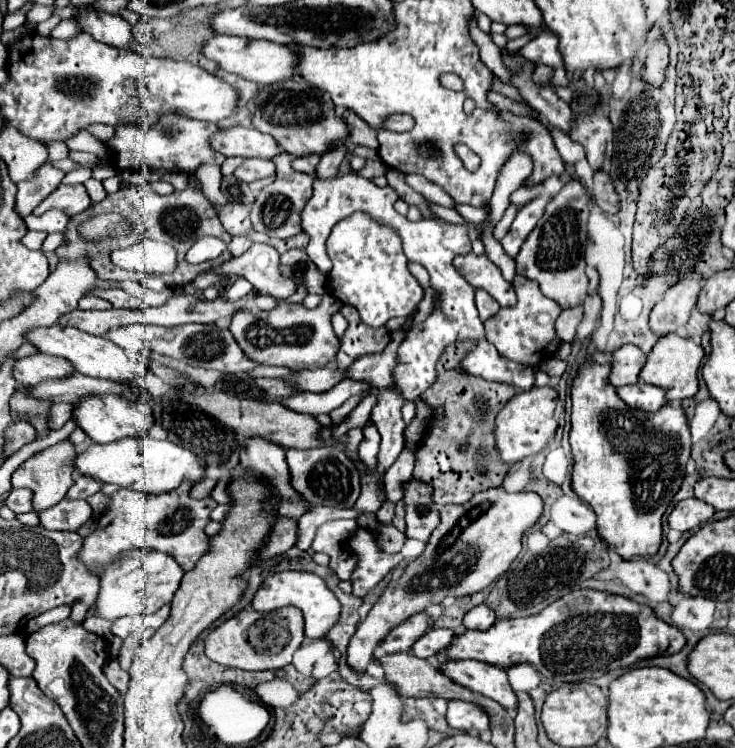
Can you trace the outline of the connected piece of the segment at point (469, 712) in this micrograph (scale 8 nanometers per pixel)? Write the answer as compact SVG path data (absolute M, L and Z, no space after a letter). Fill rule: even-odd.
M449 701L449 709L447 709L447 723L453 729L459 731L487 731L489 729L489 717L487 713L473 705L473 703L465 703L465 701Z

